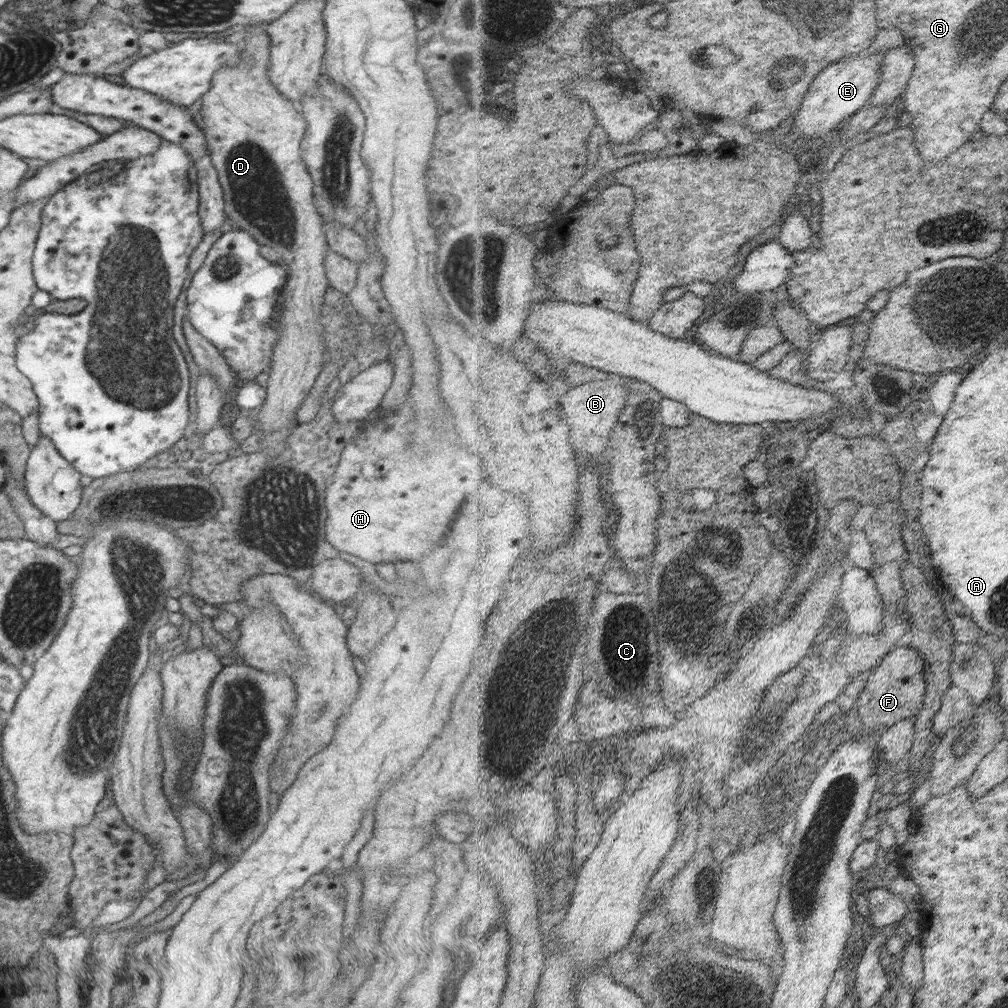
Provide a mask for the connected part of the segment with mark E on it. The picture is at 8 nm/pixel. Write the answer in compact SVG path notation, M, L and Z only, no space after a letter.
M887 52L877 55L861 54L847 56L824 69L810 86L805 94L802 106L796 113L797 130L807 136L816 138L837 130L841 124L847 123L851 118L865 109L880 84L882 67Z

